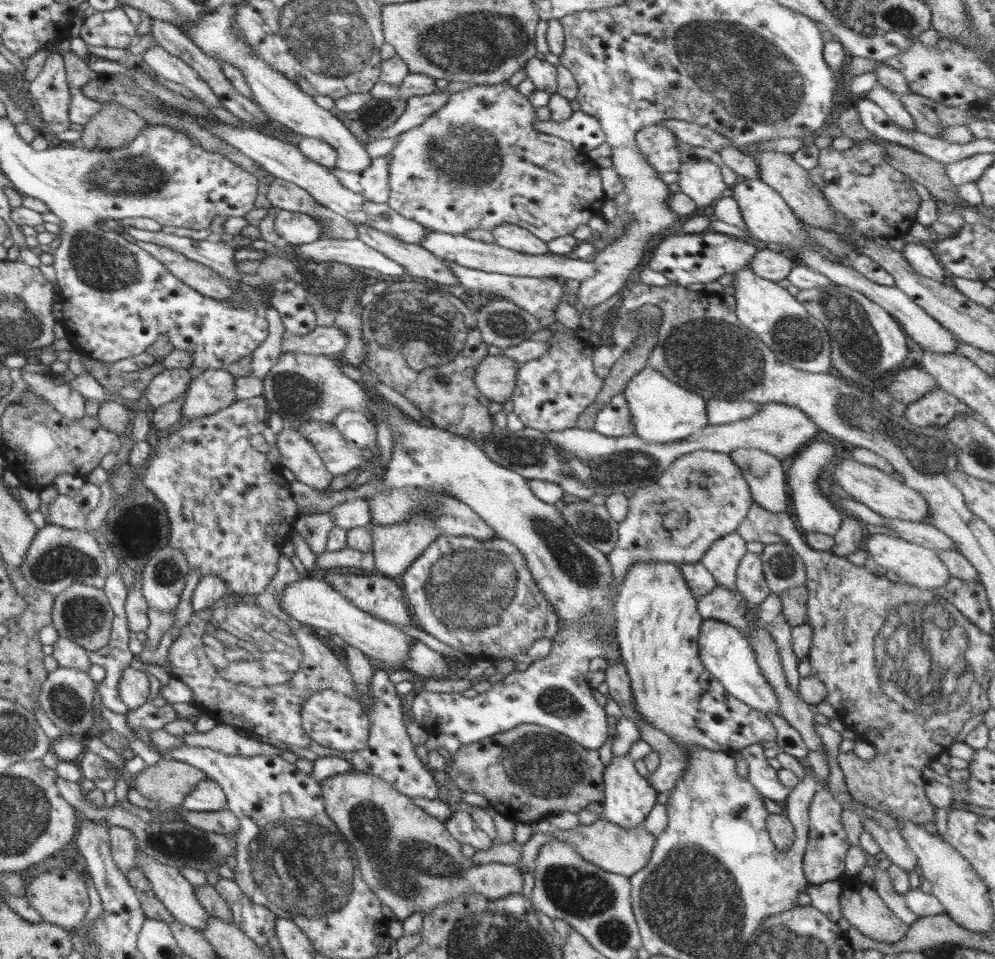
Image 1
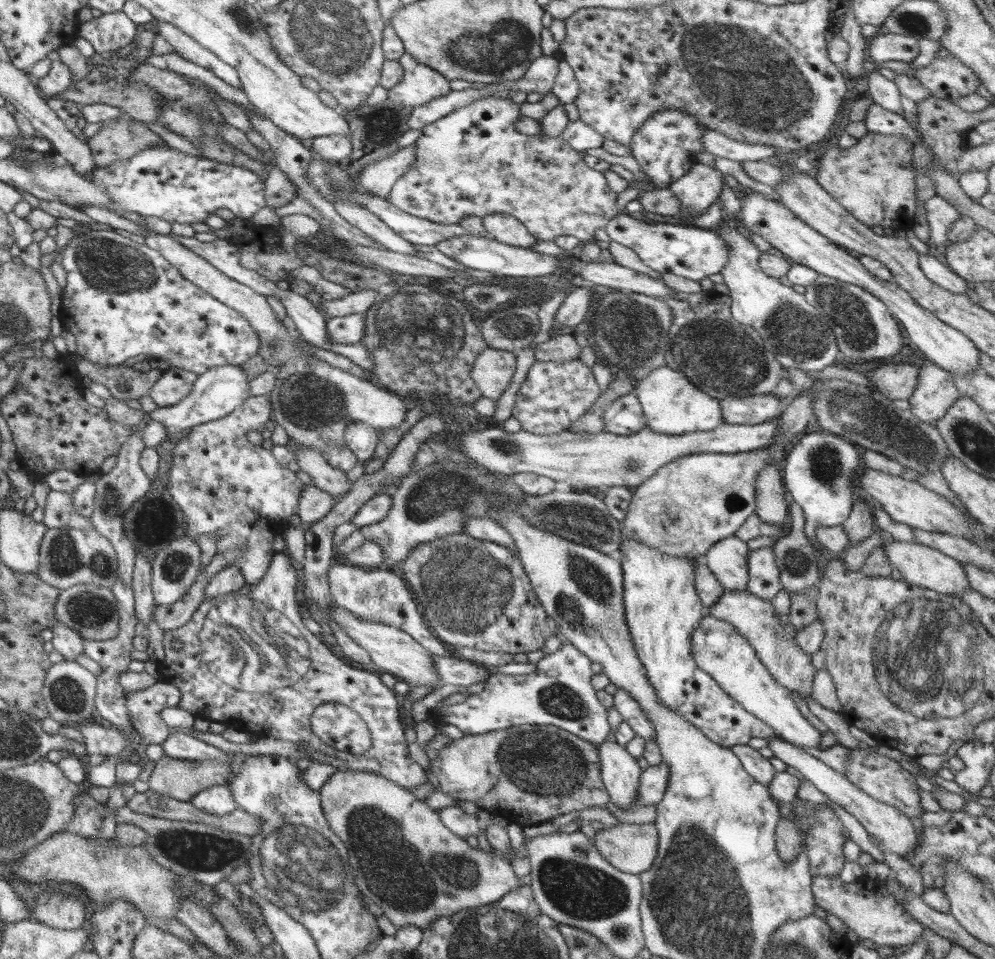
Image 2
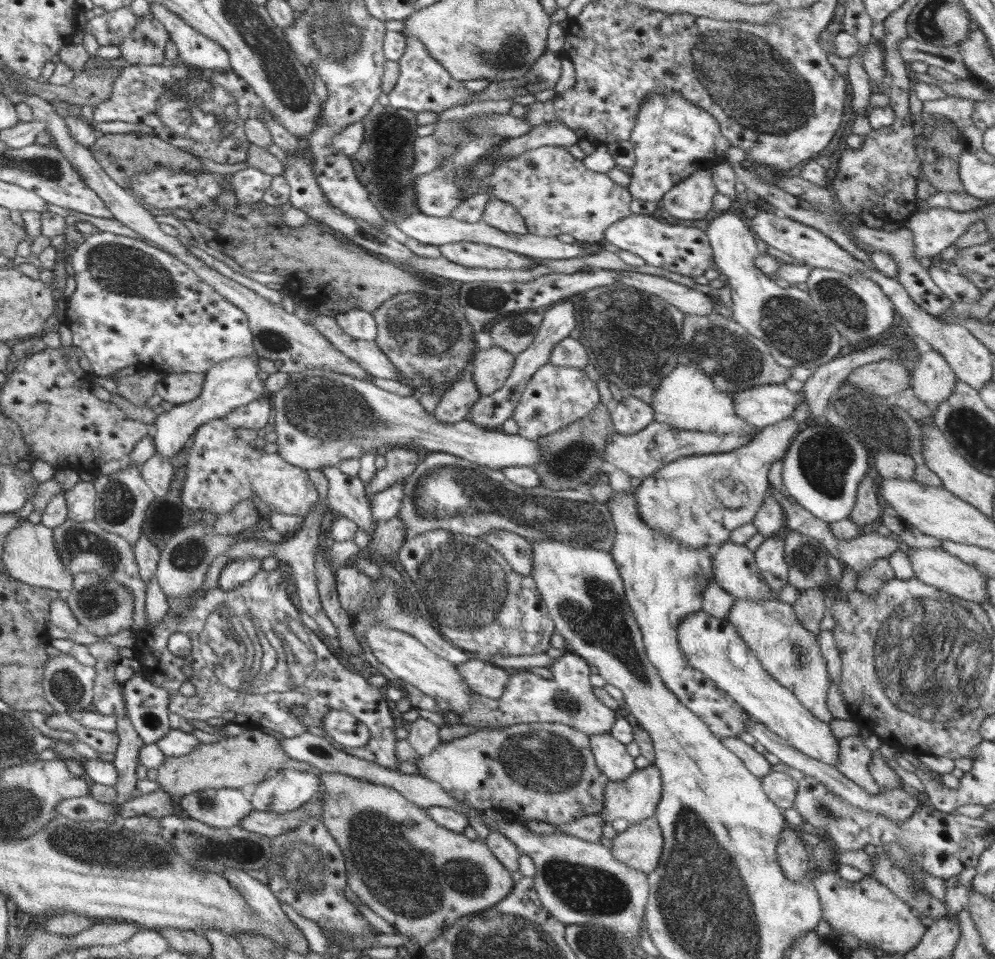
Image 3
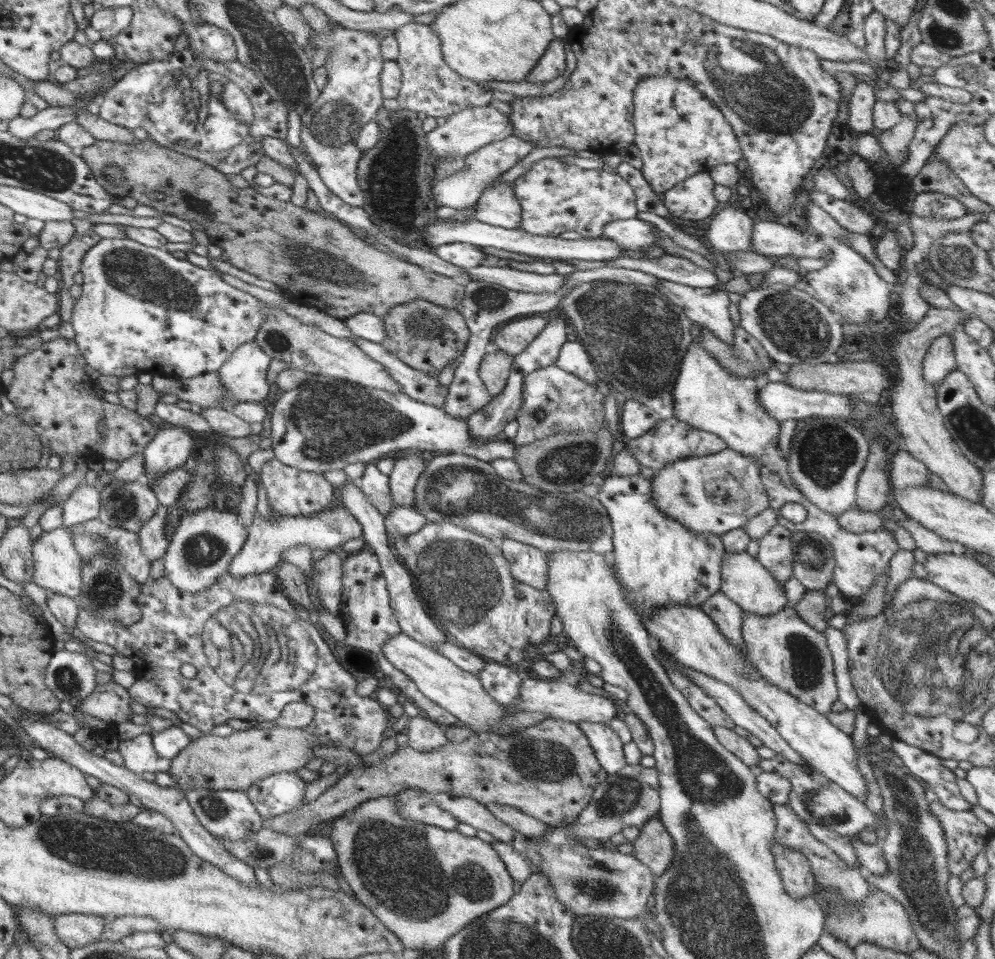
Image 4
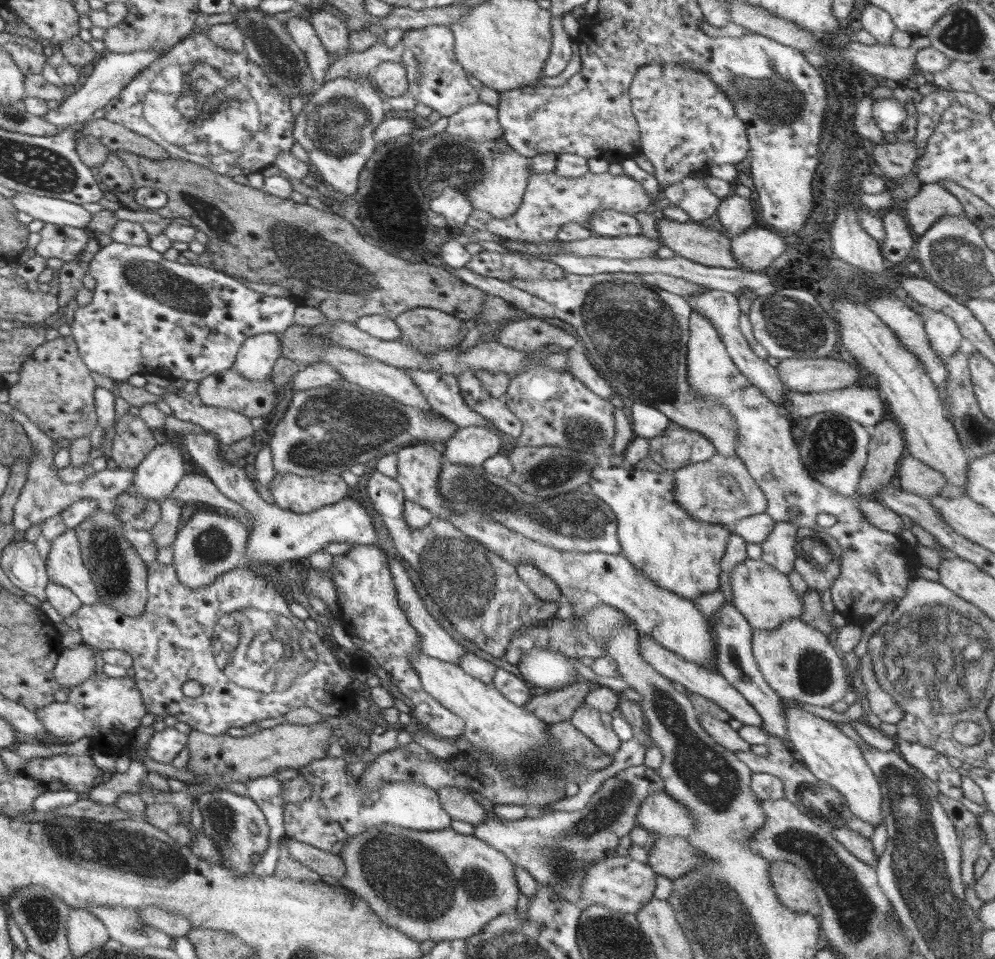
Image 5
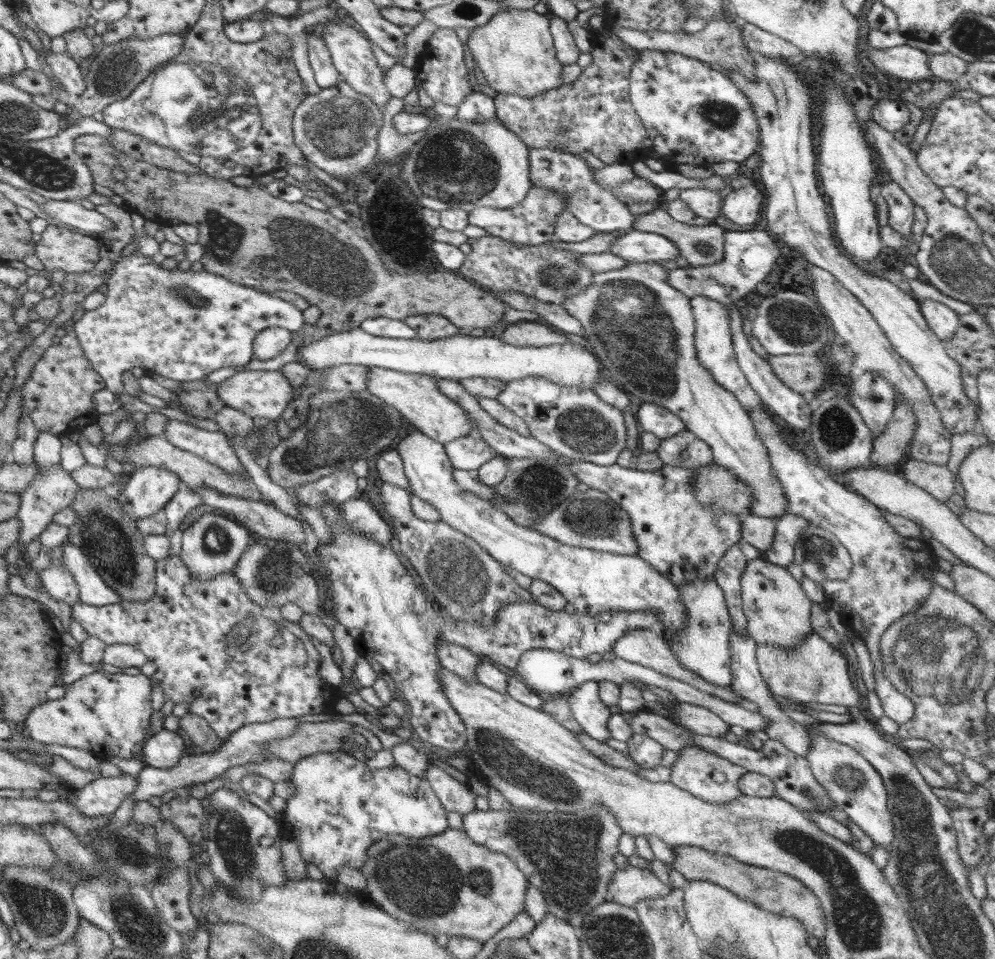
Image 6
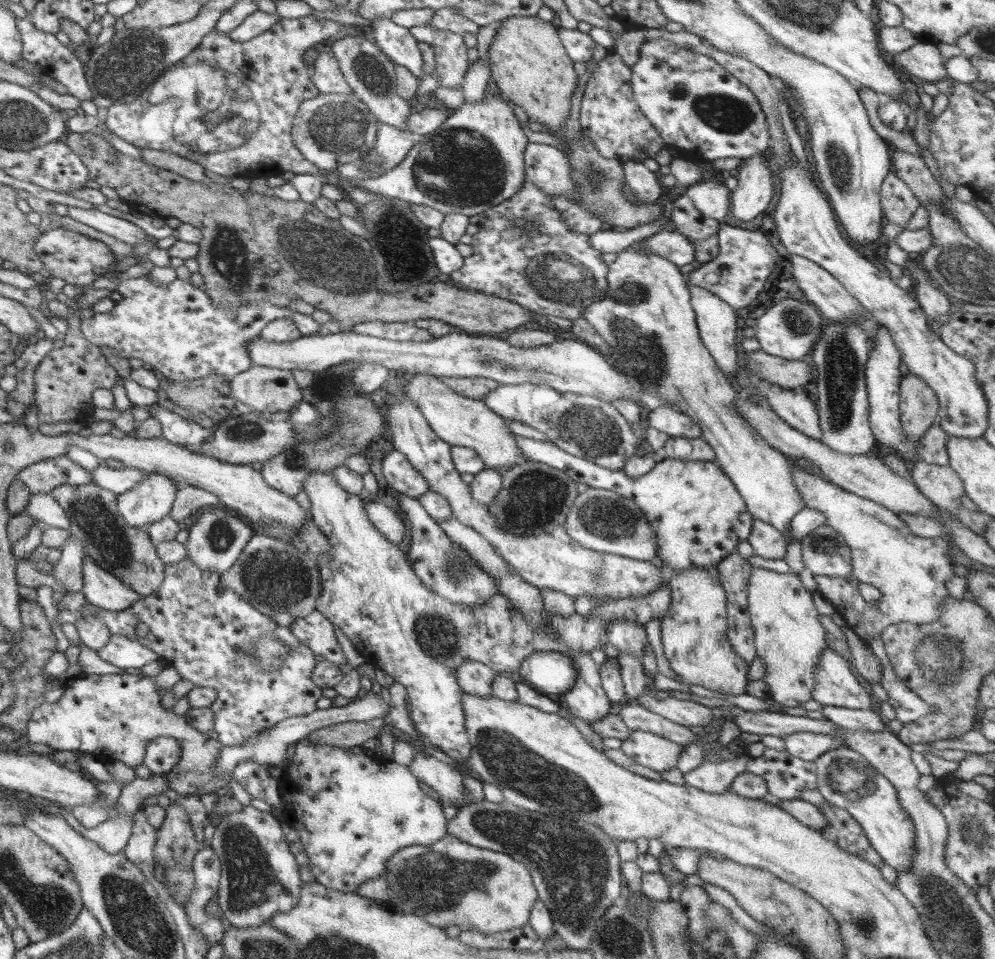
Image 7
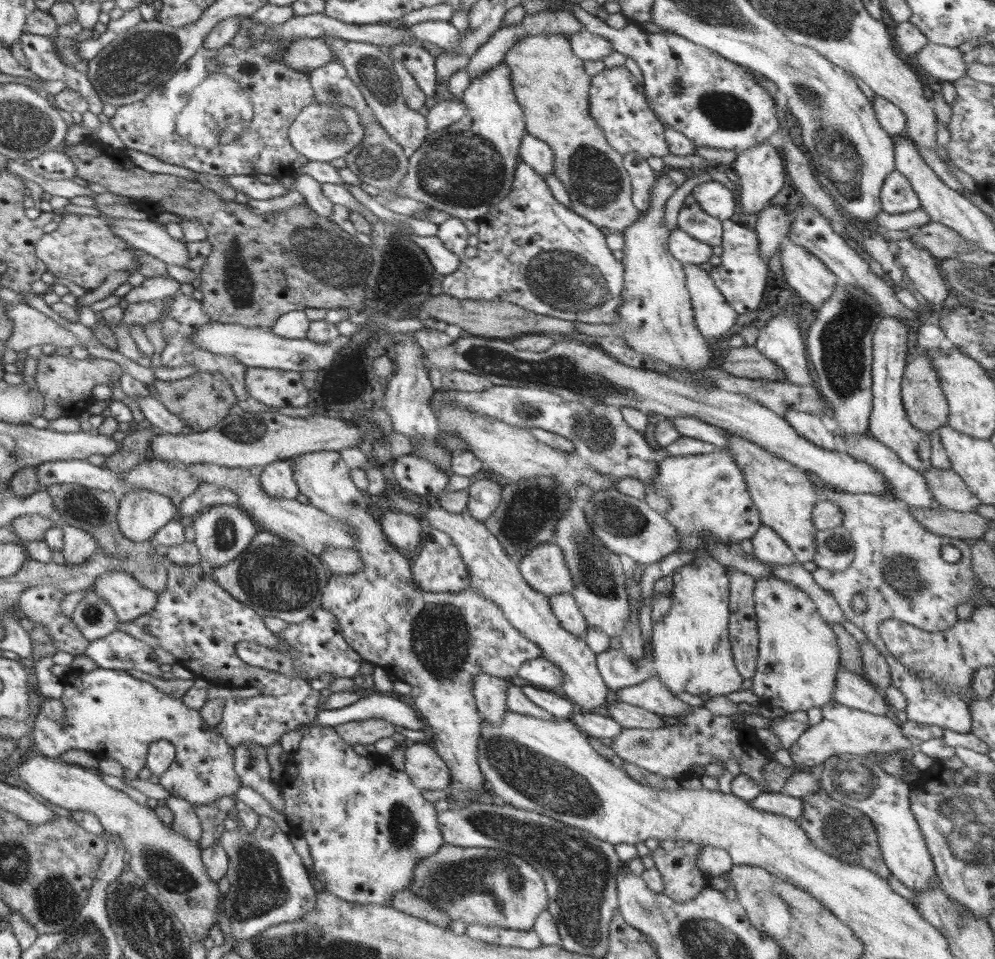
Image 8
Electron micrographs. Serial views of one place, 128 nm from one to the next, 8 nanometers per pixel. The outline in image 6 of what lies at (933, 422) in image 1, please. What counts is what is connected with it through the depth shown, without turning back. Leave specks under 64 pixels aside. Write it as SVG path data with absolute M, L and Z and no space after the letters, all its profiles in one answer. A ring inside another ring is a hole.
M922 299L919 300L919 308L926 324L940 340L950 338L958 330L959 316L942 302Z

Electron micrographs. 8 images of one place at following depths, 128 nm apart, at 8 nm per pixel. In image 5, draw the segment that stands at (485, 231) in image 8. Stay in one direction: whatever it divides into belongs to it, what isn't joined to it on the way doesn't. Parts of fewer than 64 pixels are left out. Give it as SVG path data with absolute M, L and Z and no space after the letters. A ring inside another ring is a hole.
M480 252L474 254L465 267L480 276L498 280L511 278L546 278L560 280L565 276L561 266L540 258L525 258L520 254L500 254L500 252Z

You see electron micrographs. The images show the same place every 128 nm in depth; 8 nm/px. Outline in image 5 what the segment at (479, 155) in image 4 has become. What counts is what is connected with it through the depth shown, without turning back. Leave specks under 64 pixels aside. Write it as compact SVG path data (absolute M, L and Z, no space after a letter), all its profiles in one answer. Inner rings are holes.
M454 187L446 188L444 193L434 198L429 204L429 209L444 216L446 225L452 229L463 229L475 210L468 199L468 194Z

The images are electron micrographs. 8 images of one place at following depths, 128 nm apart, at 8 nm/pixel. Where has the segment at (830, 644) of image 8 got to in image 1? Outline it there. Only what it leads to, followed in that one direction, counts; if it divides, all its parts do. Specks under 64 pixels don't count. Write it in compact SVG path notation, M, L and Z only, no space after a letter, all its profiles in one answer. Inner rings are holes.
M736 532L718 537L699 560L718 585L731 591L737 588L737 568L747 553L746 541Z

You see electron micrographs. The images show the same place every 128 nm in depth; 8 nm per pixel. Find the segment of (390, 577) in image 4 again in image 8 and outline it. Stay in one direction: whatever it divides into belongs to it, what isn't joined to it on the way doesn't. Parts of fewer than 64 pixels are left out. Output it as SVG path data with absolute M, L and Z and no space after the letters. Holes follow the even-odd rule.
M478 674L474 677L472 696L478 713L490 723L500 725L504 721L504 715L509 710L506 706L506 687L510 684L508 679L490 676L490 674Z

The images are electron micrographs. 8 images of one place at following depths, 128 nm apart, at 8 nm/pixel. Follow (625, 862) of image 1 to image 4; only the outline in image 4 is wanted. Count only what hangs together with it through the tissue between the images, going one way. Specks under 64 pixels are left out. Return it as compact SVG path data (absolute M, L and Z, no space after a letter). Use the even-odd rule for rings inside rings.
M658 817L650 818L640 827L635 841L634 855L655 877L662 876L672 864L674 843L670 833Z

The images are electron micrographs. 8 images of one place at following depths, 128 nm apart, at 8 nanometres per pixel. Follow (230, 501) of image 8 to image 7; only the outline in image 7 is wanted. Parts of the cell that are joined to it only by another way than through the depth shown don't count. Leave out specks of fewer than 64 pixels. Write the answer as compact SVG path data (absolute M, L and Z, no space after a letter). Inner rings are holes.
M182 485L176 493L169 515L178 523L188 518L198 508L210 505L220 505L220 499L215 494L192 485Z

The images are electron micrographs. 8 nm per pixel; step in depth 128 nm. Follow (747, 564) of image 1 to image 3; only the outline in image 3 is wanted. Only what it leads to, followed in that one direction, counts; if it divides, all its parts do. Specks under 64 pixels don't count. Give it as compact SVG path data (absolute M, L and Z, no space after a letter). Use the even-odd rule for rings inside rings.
M778 533L772 537L765 537L762 544L753 552L763 579L775 596L788 582L788 567L784 558L784 545L783 533Z

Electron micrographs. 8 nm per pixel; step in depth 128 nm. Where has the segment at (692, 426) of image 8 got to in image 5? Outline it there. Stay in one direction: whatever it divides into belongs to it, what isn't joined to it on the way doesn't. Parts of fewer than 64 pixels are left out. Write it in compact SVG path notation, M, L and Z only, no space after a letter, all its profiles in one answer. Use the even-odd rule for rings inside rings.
M640 403L632 405L631 428L636 437L650 439L659 436L668 428L670 423L671 420L653 406Z

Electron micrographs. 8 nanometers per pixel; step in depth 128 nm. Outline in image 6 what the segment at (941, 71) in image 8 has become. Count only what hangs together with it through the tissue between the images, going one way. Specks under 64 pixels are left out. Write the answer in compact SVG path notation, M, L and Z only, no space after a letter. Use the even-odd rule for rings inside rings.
M909 45L868 51L869 60L892 78L907 84L920 80L933 80L929 67L929 54Z

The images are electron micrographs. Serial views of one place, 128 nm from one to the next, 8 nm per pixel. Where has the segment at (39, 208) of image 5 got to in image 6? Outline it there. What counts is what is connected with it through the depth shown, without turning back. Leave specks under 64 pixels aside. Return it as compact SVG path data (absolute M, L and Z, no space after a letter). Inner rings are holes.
M49 199L45 204L40 204L40 208L54 220L72 226L74 229L83 230L88 233L106 233L107 230L114 229L114 224L99 214L96 210L88 210L80 202L58 201Z

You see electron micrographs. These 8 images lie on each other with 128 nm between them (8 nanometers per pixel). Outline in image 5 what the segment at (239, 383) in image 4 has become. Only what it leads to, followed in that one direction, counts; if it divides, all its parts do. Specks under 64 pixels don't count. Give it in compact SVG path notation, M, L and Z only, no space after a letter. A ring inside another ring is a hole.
M276 333L246 337L233 363L234 372L251 381L263 381L271 376L274 362L281 357L281 340Z

